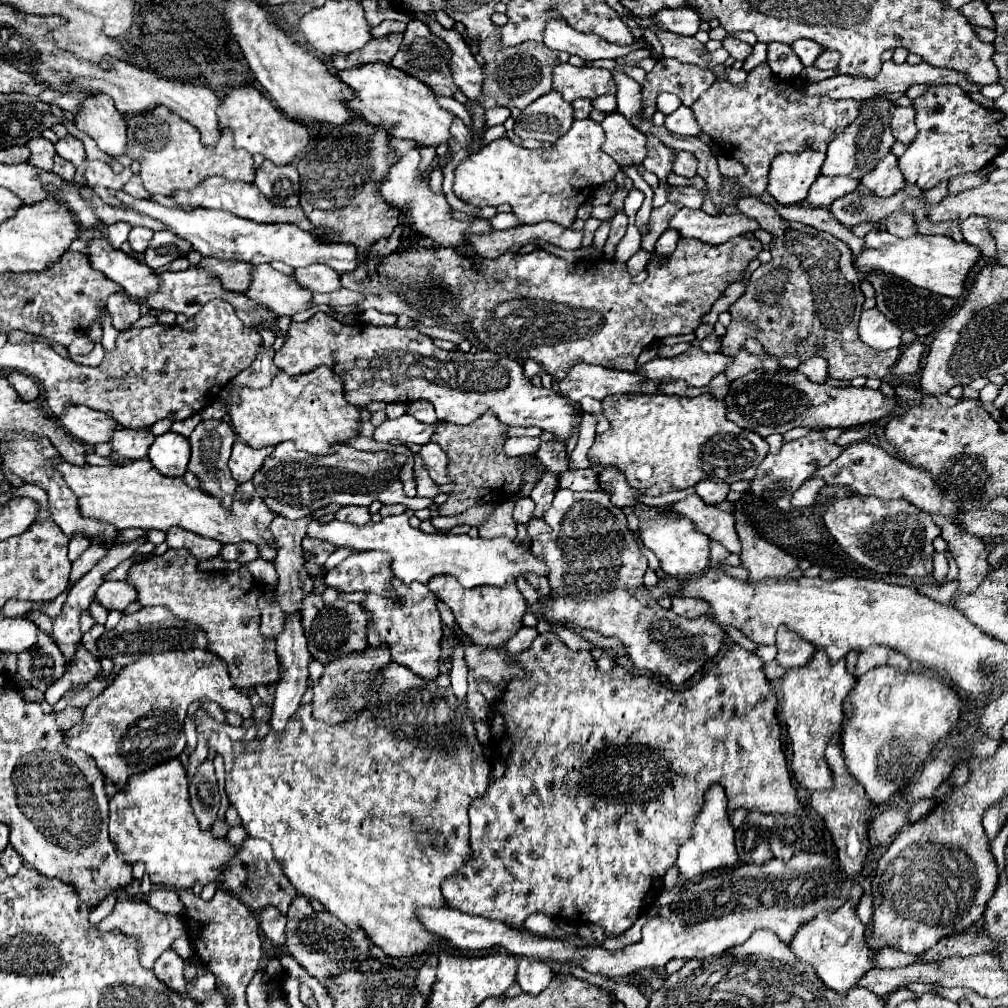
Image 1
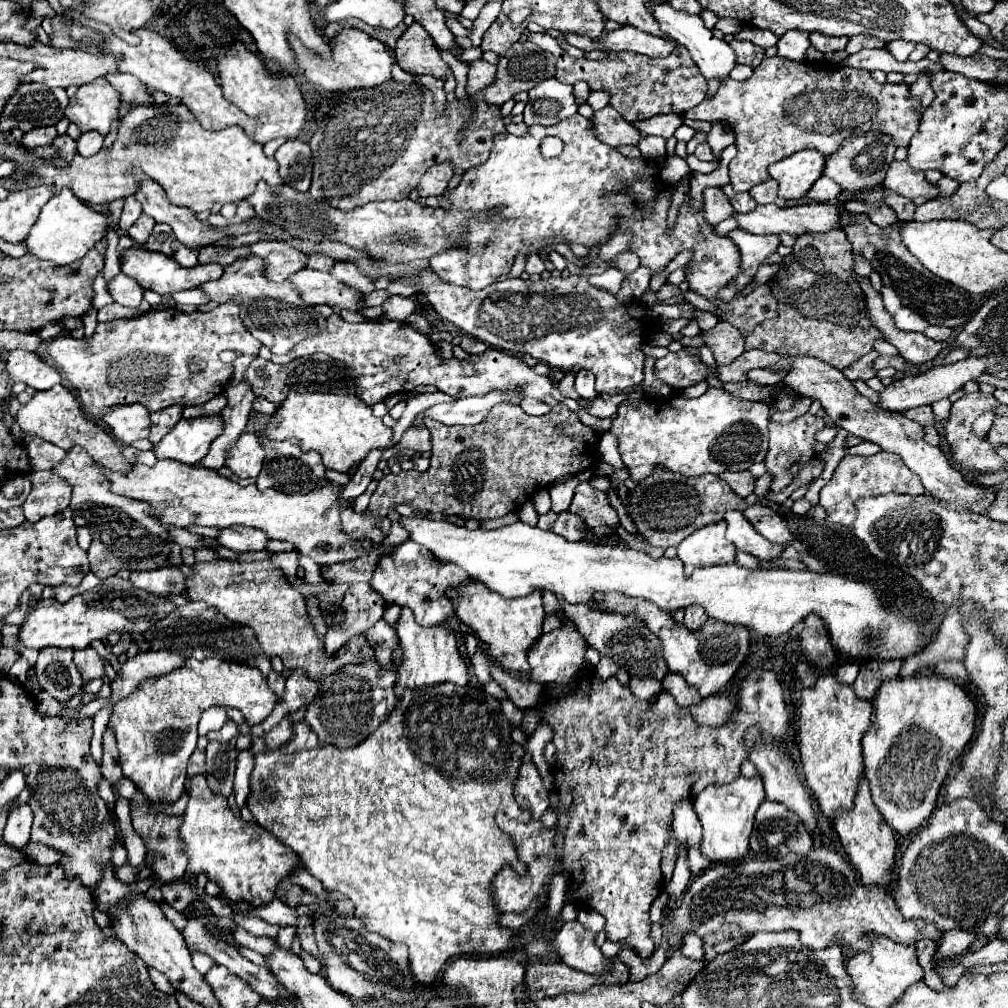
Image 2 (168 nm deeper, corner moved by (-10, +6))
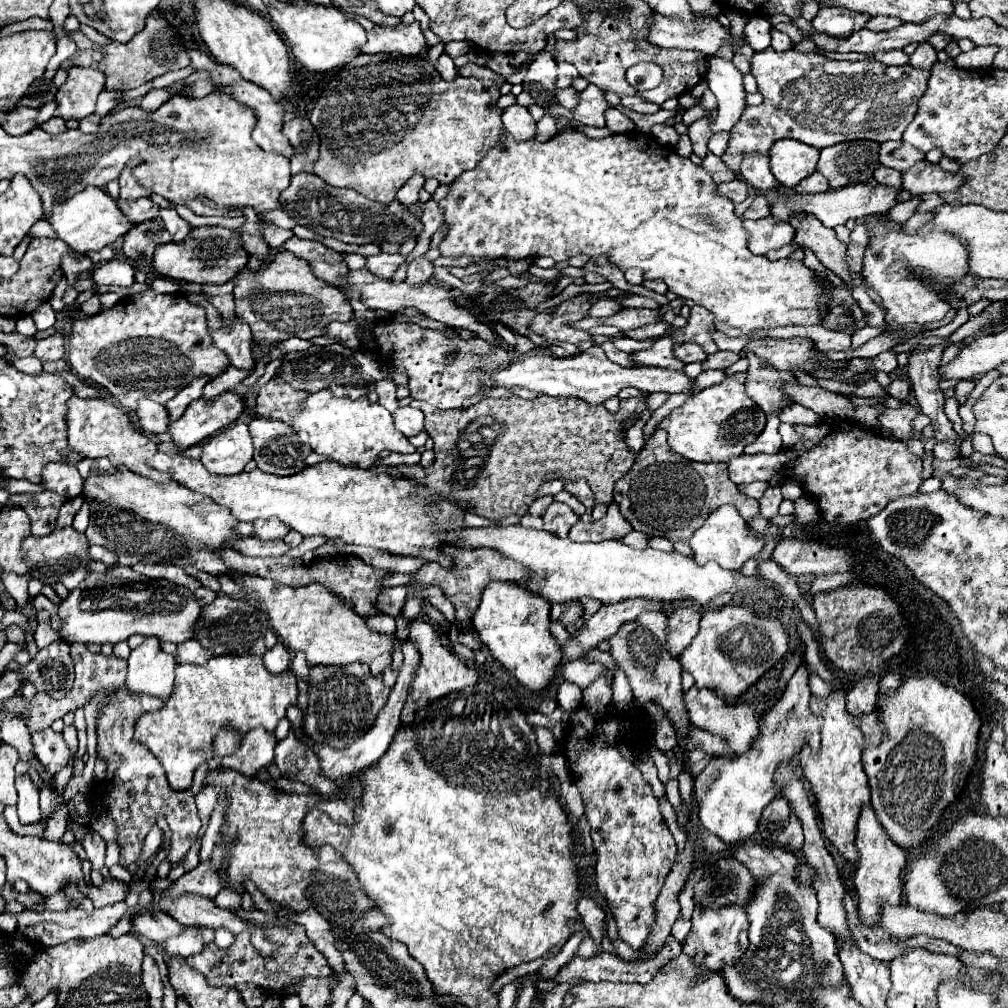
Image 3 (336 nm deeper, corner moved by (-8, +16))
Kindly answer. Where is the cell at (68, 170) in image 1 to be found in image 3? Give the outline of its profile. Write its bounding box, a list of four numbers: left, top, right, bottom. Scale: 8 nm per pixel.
[41,118,67,136]

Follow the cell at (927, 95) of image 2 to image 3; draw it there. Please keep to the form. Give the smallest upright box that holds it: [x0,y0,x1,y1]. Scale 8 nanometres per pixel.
[909,42,937,70]

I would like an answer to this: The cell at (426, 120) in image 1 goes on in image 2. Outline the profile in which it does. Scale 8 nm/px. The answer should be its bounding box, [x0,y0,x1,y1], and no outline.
[291,28,397,92]

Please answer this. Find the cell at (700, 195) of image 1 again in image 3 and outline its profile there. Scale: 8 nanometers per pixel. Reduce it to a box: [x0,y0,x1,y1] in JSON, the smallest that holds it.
[717,178,749,204]

